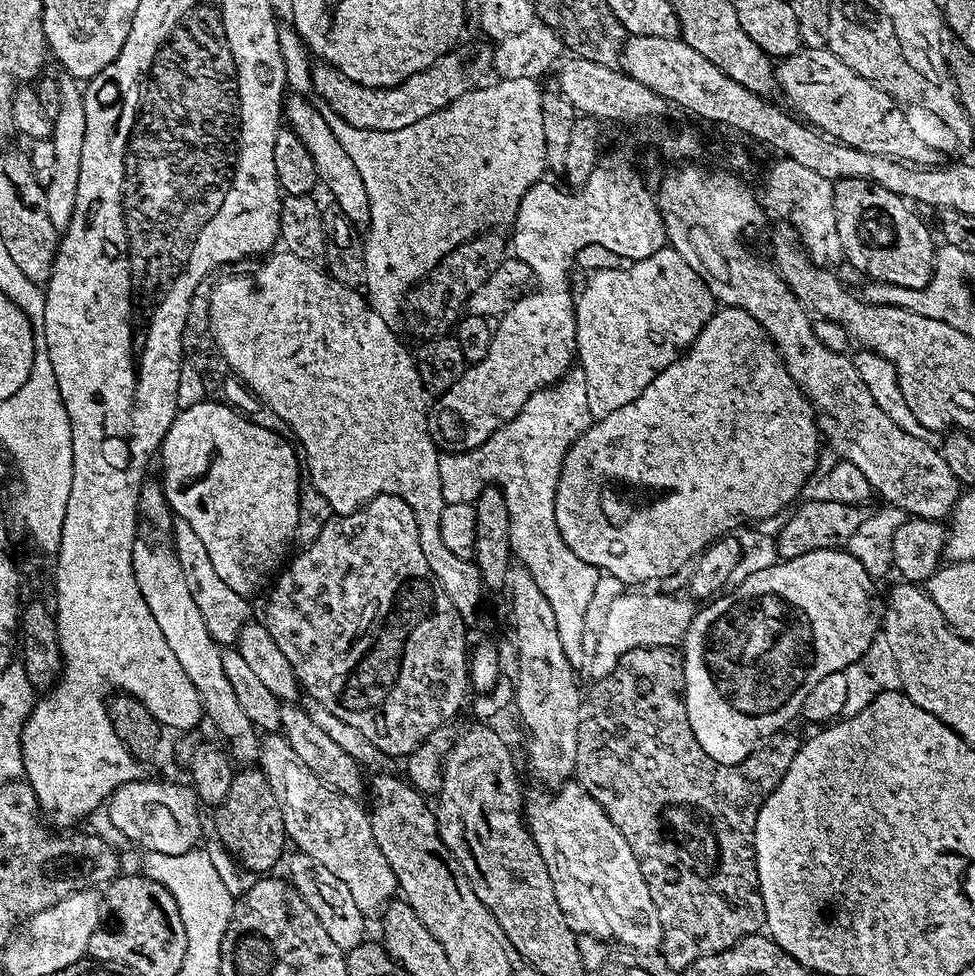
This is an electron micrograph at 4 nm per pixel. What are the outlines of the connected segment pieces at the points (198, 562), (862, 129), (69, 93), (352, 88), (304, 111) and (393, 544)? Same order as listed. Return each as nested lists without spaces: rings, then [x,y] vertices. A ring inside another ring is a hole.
[[[176,518],[173,519],[171,531],[174,536],[174,551],[178,558],[178,566],[182,566],[182,574],[186,578],[186,586],[194,598],[198,610],[202,614],[202,622],[206,622],[206,630],[221,646],[232,646],[237,643],[240,631],[253,619],[249,597],[238,594],[238,590],[230,590],[222,578],[218,578],[214,565],[210,562],[210,554],[206,545],[194,534],[190,522]]]
[[[801,47],[794,55],[783,57],[776,68],[776,83],[779,95],[788,99],[787,107],[799,119],[841,144],[867,150],[870,154],[882,154],[890,160],[903,160],[913,166],[941,163],[939,138],[930,129],[919,128],[890,93],[850,70],[850,66],[827,47]]]
[[[67,74],[61,75],[59,82],[62,90],[62,110],[58,110],[58,118],[52,122],[50,137],[54,146],[54,179],[50,182],[50,186],[45,188],[44,193],[46,194],[46,211],[50,213],[50,222],[54,222],[56,229],[64,230],[72,220],[78,198],[79,174],[82,170],[82,145],[86,143],[86,106],[81,85],[73,77]]]
[[[491,47],[484,48],[469,64],[463,64],[456,54],[443,56],[426,70],[406,78],[393,88],[367,88],[350,82],[336,68],[320,62],[312,69],[312,91],[324,99],[323,107],[327,111],[338,114],[338,118],[342,118],[350,126],[356,126],[358,130],[403,130],[405,126],[414,126],[414,122],[422,122],[422,118],[430,118],[430,114],[438,114],[438,110],[450,106],[455,100],[462,98],[462,94],[477,87],[481,83],[480,76],[486,75],[492,68],[493,53]]]
[[[292,94],[283,101],[282,116],[287,127],[292,132],[302,138],[304,148],[310,152],[312,165],[316,171],[317,181],[321,185],[328,187],[328,192],[332,195],[331,203],[340,211],[346,219],[358,230],[367,229],[370,222],[370,197],[366,194],[366,186],[362,182],[362,174],[358,174],[358,169],[354,167],[354,162],[350,162],[350,154],[342,150],[342,142],[334,138],[334,130],[326,122],[324,112],[319,107],[315,108],[311,104],[311,99],[303,95]]]
[[[376,496],[356,512],[345,516],[333,515],[332,519],[326,522],[326,526],[322,526],[322,534],[318,534],[314,542],[303,545],[299,551],[296,557],[293,555],[287,561],[286,567],[275,577],[271,585],[272,593],[268,596],[268,605],[265,606],[262,617],[264,627],[269,631],[270,637],[274,638],[275,645],[285,654],[301,689],[307,695],[316,698],[322,706],[330,710],[330,713],[347,725],[354,726],[363,737],[368,738],[386,755],[393,758],[407,757],[424,739],[434,734],[434,730],[457,719],[455,716],[464,704],[464,695],[470,692],[470,643],[468,644],[468,636],[464,633],[466,621],[460,617],[458,610],[454,610],[454,602],[446,598],[446,590],[442,590],[434,570],[430,570],[426,554],[422,554],[422,542],[418,538],[418,522],[414,518],[414,510],[397,496]]]

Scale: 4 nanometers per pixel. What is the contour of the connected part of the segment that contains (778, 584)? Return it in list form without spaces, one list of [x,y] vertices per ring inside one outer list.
[[[818,550],[802,554],[802,558],[780,560],[769,569],[750,574],[735,587],[693,615],[682,641],[690,730],[694,730],[698,746],[719,764],[742,763],[777,732],[787,729],[788,723],[801,715],[803,702],[814,686],[826,674],[843,672],[858,662],[882,624],[872,593],[874,581],[862,570],[862,562],[846,550]]]

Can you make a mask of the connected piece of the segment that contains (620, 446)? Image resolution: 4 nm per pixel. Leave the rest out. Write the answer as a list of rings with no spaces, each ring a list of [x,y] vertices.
[[[717,307],[712,317],[702,326],[698,338],[687,352],[676,360],[630,406],[614,410],[606,420],[599,421],[590,434],[574,448],[574,458],[566,464],[566,475],[558,478],[558,519],[566,526],[566,539],[569,546],[590,566],[599,568],[601,573],[614,574],[625,586],[644,586],[651,580],[668,580],[680,566],[697,557],[720,537],[735,533],[735,528],[743,524],[755,525],[757,521],[768,519],[785,511],[787,504],[804,488],[804,483],[816,468],[820,456],[822,437],[816,424],[816,409],[809,402],[800,385],[790,376],[780,352],[772,339],[765,334],[762,326],[746,310]]]

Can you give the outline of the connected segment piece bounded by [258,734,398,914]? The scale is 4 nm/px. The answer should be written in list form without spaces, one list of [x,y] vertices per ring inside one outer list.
[[[268,734],[261,739],[258,767],[264,773],[270,790],[274,790],[274,798],[278,798],[287,839],[291,843],[293,840],[299,851],[310,855],[322,866],[326,866],[339,881],[344,882],[359,910],[365,914],[376,911],[379,913],[397,895],[398,889],[394,870],[390,870],[390,862],[386,862],[378,842],[374,842],[374,830],[369,813],[365,809],[363,812],[356,805],[359,803],[353,797],[341,795],[329,784],[323,784],[310,770],[310,766],[306,766],[306,762],[302,762],[302,758],[294,754],[290,742],[286,742],[282,734]]]

